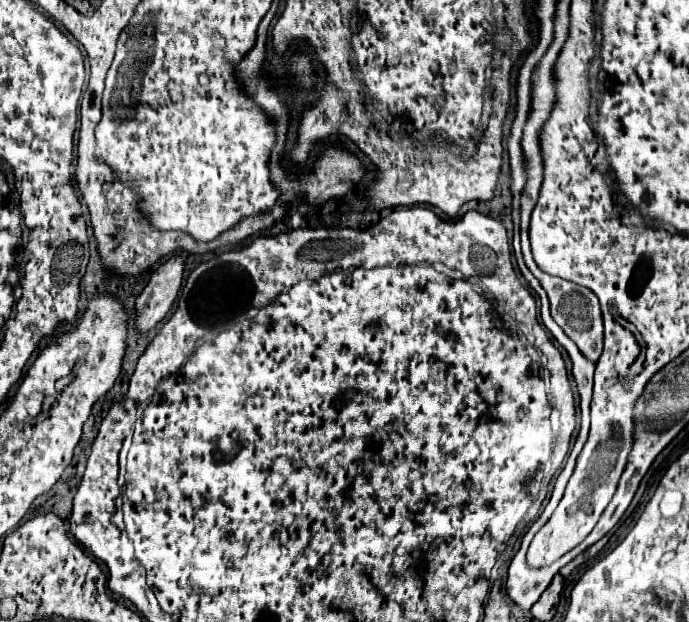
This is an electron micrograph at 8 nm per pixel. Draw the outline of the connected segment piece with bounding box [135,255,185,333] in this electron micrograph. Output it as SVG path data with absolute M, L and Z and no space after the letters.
M179 255L171 257L153 271L147 287L141 291L135 303L135 309L139 313L137 329L141 333L153 329L169 313L173 301L179 295L183 271L185 271L185 263Z

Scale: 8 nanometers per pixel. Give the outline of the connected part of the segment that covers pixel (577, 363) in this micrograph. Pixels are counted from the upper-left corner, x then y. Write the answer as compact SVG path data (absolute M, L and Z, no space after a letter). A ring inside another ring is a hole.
M525 269L525 271L521 271L523 273L523 277L529 281L529 285L533 287L533 291L539 295L539 299L541 299L541 319L543 319L543 323L545 323L545 327L551 331L551 335L565 347L565 351L569 353L569 357L571 357L571 363L573 363L573 377L575 377L575 381L577 381L577 387L587 387L589 385L589 381L593 381L593 373L595 373L595 363L593 361L587 361L587 357L583 357L583 353L579 353L579 349L577 349L577 345L563 333L563 329L551 319L551 313L549 313L549 301L547 301L547 295L545 295L545 291L543 291L543 287L541 287L541 283L531 275L531 271L529 269Z

